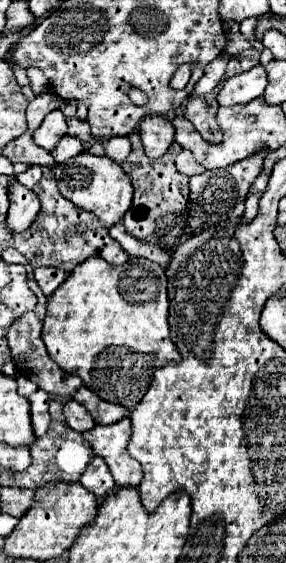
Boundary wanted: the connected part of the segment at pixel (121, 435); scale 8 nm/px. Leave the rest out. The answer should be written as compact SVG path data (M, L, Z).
M123 418L111 426L97 424L93 430L87 430L83 438L91 444L93 454L105 460L119 488L123 486L137 488L139 486L143 478L141 464L133 460L127 452L127 442L131 438L131 420L129 418Z

